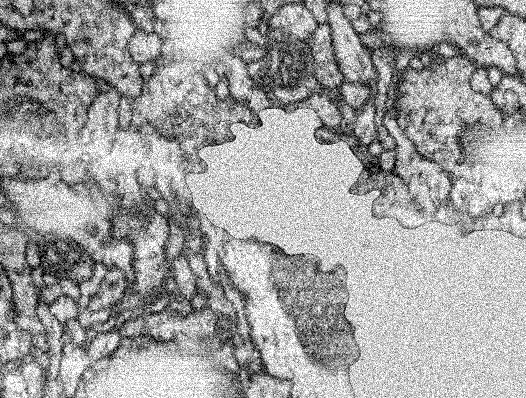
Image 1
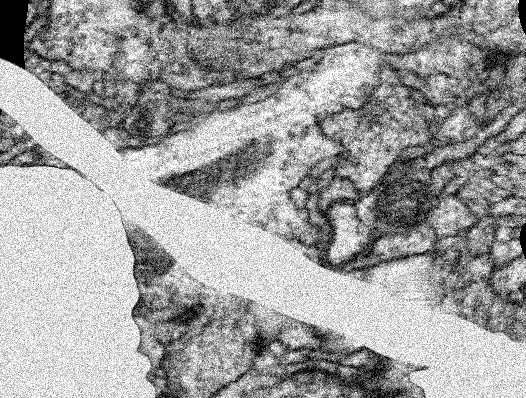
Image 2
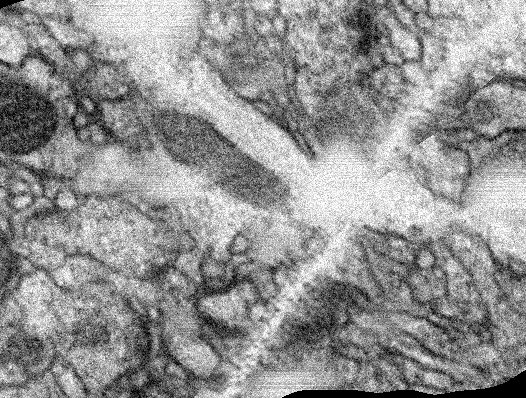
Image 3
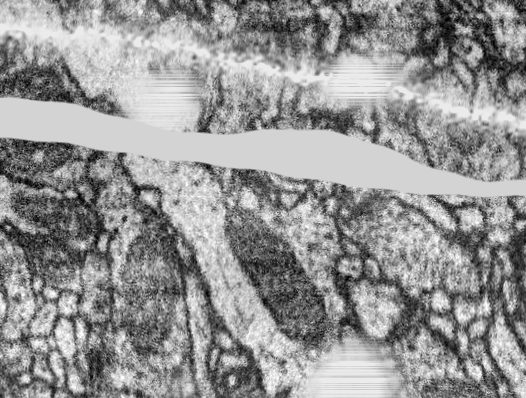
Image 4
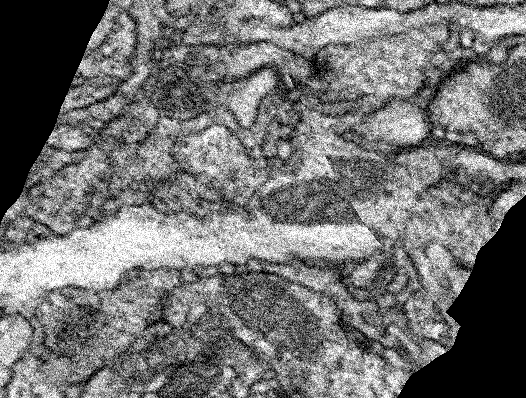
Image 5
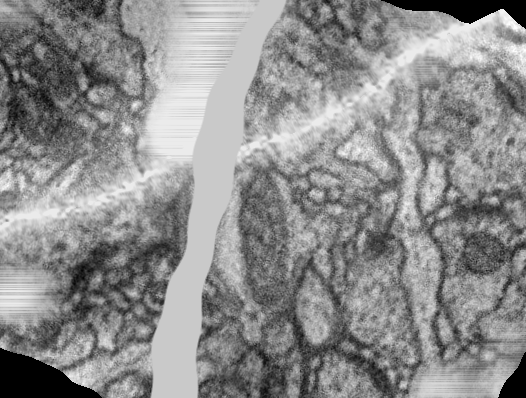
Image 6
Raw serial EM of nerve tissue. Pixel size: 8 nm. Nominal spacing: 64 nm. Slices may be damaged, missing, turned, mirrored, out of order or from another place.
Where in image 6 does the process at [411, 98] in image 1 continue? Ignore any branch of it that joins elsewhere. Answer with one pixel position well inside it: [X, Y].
[478, 272]

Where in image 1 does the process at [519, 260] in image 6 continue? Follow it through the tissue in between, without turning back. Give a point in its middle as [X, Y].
[480, 82]

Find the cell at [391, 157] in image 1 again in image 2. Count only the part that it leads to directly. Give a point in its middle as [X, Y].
[264, 364]

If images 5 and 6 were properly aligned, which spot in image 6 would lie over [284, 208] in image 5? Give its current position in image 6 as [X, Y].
[257, 195]

